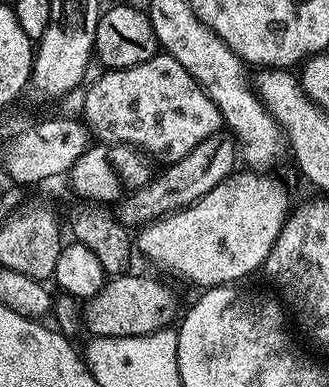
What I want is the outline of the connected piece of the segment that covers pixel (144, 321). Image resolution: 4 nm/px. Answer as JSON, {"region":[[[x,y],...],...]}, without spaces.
{"region":[[[123,274],[107,279],[106,284],[95,292],[84,304],[84,328],[90,331],[91,337],[95,336],[143,336],[158,332],[161,328],[171,327],[175,323],[174,311],[178,304],[174,301],[174,292],[165,288],[158,280],[150,276],[134,276],[135,274]]]}

